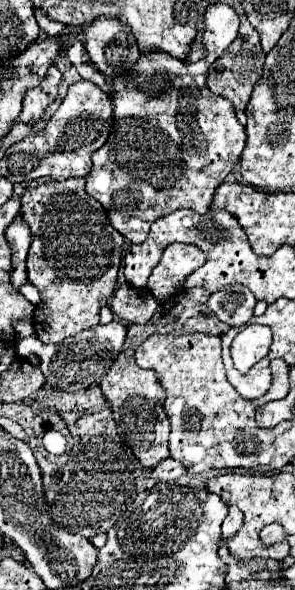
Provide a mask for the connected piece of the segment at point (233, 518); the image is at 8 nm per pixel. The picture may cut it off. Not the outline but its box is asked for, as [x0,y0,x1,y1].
[223,508,243,538]

